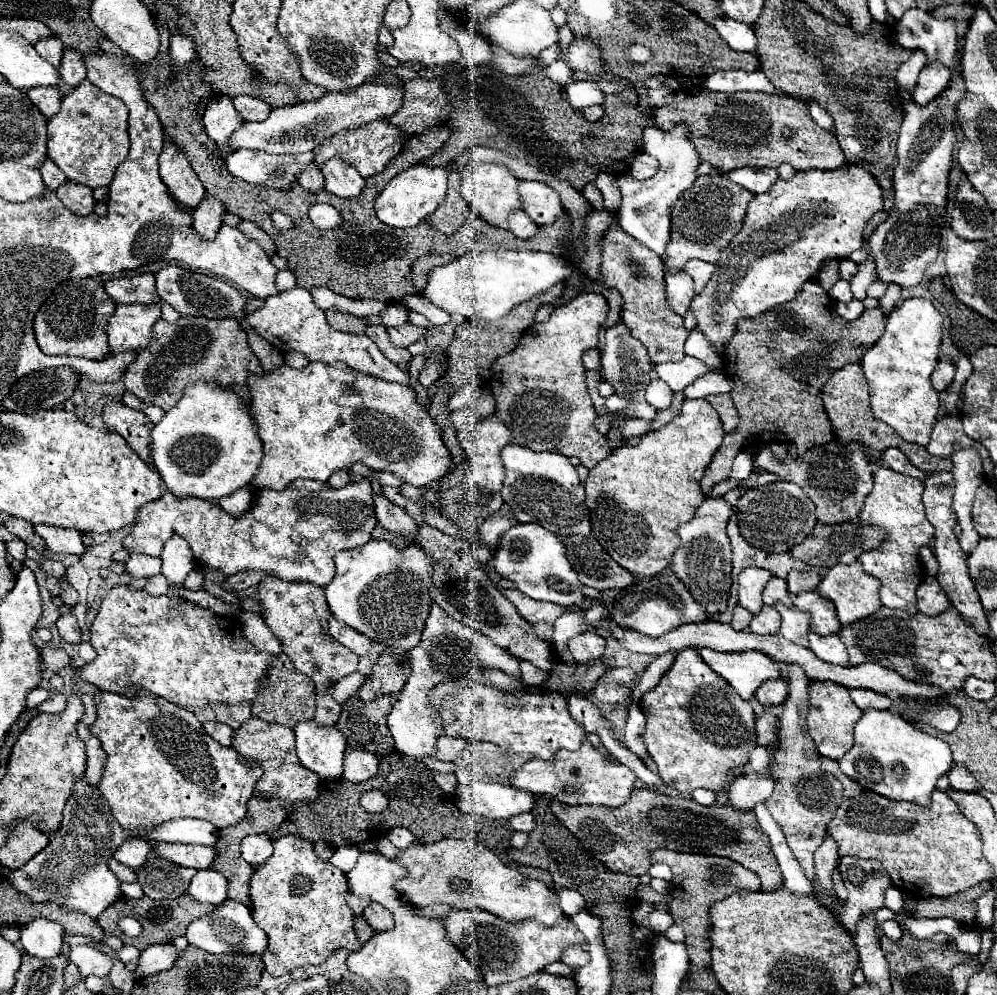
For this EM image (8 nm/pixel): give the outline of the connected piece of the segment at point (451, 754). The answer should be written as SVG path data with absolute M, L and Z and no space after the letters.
M440 736L440 738L436 740L434 758L438 758L438 760L446 760L446 762L452 762L452 760L462 752L462 748L464 748L466 744L468 744L468 742L462 740L462 738Z

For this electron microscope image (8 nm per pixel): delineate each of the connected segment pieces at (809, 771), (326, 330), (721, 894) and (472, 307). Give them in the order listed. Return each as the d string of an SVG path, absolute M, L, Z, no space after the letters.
M782 664L782 674L788 680L790 694L784 700L784 710L780 716L780 732L778 732L778 752L776 764L772 768L772 778L776 778L774 794L766 800L768 810L772 812L774 820L782 826L788 846L792 848L796 860L800 862L804 874L816 888L816 872L814 872L814 852L822 844L824 836L828 834L828 824L836 814L842 798L842 784L828 772L820 768L820 758L806 726L806 712L808 712L808 686L810 680L800 670L800 666Z
M292 288L288 292L280 292L276 296L266 298L266 304L260 310L246 314L244 322L240 322L240 328L244 332L250 332L250 330L256 332L260 338L268 340L272 346L280 348L282 352L290 352L290 350L302 352L310 362L326 362L326 364L344 362L352 370L358 370L388 382L410 386L408 372L392 364L368 336L364 334L356 336L356 334L344 334L344 332L332 330L326 322L324 312L314 306L312 294L306 288Z
M656 850L652 854L652 862L664 862L672 868L672 902L670 914L674 922L684 930L686 934L686 948L690 954L690 964L694 966L710 966L710 920L708 910L714 902L730 896L736 890L760 890L760 878L750 872L748 868L736 864L734 860L722 858L722 856L706 856L706 854L682 854L672 850Z
M466 252L450 264L430 270L424 296L448 314L460 314L474 322L492 322L508 314L512 306L530 300L562 280L566 282L570 274L572 264L548 252Z

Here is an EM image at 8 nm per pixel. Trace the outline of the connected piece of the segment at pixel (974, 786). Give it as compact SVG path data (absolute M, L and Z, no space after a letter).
M954 764L948 770L948 780L950 780L950 786L954 790L962 790L962 792L978 792L980 790L978 780L972 776L972 772L966 766Z

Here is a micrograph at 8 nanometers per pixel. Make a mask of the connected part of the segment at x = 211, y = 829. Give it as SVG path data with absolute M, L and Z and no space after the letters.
M182 818L182 820L172 820L164 822L164 826L154 826L148 832L150 840L156 842L180 842L180 844L206 844L214 846L216 844L216 826L208 820L192 820L192 818Z

